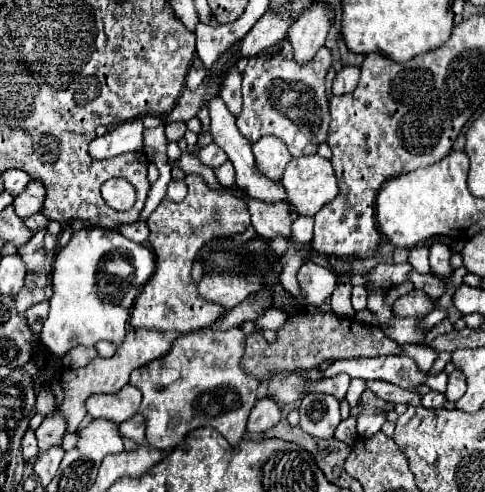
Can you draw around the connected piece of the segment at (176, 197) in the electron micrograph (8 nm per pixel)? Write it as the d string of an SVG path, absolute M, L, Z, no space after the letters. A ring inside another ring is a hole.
M171 180L168 184L166 196L173 201L180 202L187 195L187 186L184 180Z

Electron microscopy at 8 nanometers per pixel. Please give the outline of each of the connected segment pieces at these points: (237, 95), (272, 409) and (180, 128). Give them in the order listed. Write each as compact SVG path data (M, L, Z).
M231 68L225 76L225 82L223 82L223 88L221 88L221 98L225 100L229 112L233 116L239 116L241 112L241 106L243 106L243 100L241 100L241 74L237 68Z
M263 398L263 400L257 400L255 408L251 410L247 430L251 434L263 434L269 428L277 426L279 420L281 420L281 406L271 398Z
M171 122L165 126L165 136L169 142L181 142L187 126L183 122Z

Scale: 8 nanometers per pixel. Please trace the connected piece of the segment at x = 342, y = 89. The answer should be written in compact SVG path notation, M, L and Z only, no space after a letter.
M345 66L341 72L337 72L333 80L333 94L341 96L341 94L353 92L357 88L357 82L359 82L359 68Z

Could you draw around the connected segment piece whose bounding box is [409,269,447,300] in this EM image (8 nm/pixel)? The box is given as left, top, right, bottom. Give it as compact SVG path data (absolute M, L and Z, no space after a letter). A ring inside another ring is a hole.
M415 269L409 274L410 281L414 284L415 289L423 290L432 299L439 299L446 291L447 282L442 281L432 274L421 274Z

